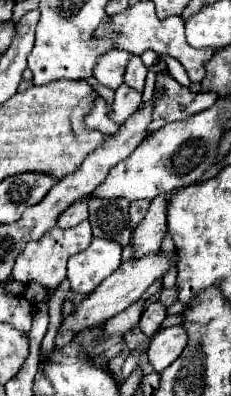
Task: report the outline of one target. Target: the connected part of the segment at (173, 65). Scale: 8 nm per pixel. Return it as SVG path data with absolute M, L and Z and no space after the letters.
M162 55L160 57L165 61L170 75L181 85L189 87L191 84L190 79L180 62L168 55Z

